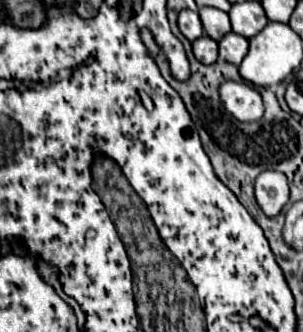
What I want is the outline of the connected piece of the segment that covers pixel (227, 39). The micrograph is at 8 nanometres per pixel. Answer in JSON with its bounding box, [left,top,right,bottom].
[219,33,249,65]

